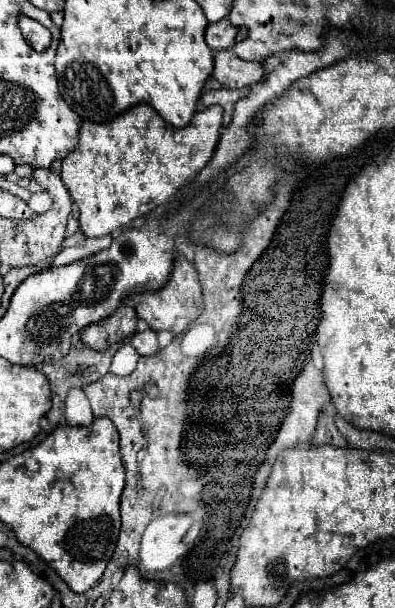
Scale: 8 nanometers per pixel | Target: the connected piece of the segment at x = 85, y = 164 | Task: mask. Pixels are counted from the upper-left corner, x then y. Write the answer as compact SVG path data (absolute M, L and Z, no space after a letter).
M148 103L134 105L110 123L84 121L80 125L78 147L68 153L66 159L62 159L60 169L60 177L70 197L80 209L78 221L82 233L86 237L104 237L126 227L134 219L144 217L158 205L166 205L166 201L170 201L170 197L174 197L174 193L178 193L178 189L186 185L186 181L190 181L190 177L194 177L194 173L198 173L206 161L210 161L210 153L214 153L214 145L218 145L220 127L222 107L218 105L206 107L204 119L200 123L190 123L182 129L171 129Z

